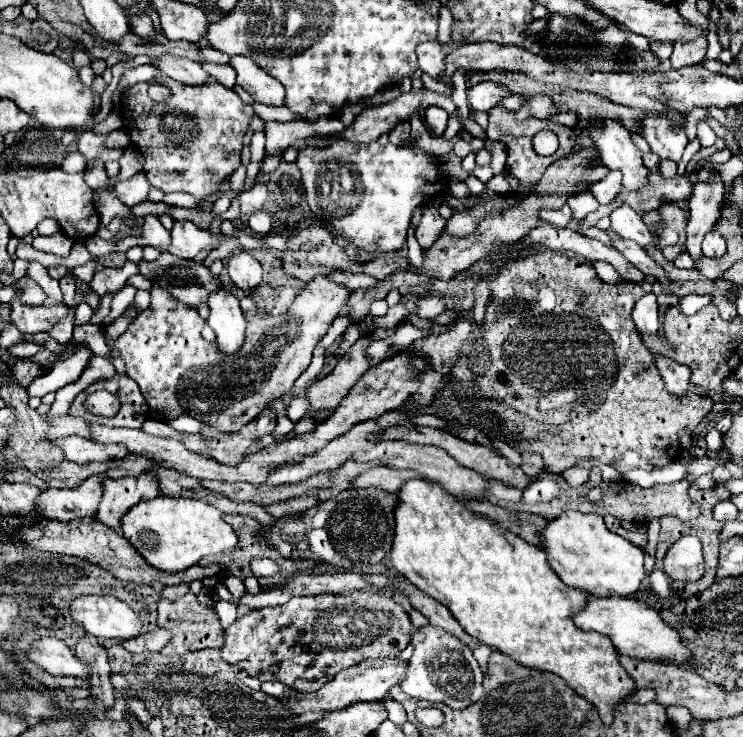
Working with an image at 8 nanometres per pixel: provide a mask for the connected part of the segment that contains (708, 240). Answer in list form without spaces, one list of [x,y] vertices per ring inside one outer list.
[[[709,232],[703,240],[703,254],[709,258],[721,258],[725,254],[725,240],[719,232]]]

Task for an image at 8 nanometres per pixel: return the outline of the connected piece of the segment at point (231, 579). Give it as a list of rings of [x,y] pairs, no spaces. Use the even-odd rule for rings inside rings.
[[[225,572],[225,574],[223,574],[223,582],[225,582],[227,590],[233,594],[233,598],[235,598],[235,600],[243,596],[243,592],[245,592],[245,586],[243,586],[243,582],[241,582],[237,576],[233,576],[233,574]]]

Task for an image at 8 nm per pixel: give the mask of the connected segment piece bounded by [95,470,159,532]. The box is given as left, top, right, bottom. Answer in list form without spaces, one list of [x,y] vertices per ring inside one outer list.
[[[151,470],[141,472],[139,476],[125,476],[119,480],[103,476],[101,486],[103,486],[103,498],[95,518],[107,524],[109,528],[115,528],[117,532],[121,518],[131,506],[135,506],[141,500],[155,498],[159,494],[159,480]]]

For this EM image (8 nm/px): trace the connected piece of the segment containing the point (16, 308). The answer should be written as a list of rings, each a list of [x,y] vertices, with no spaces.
[[[49,298],[43,306],[23,306],[19,300],[11,302],[11,306],[11,322],[25,334],[49,332],[69,312],[65,304],[55,304]]]

